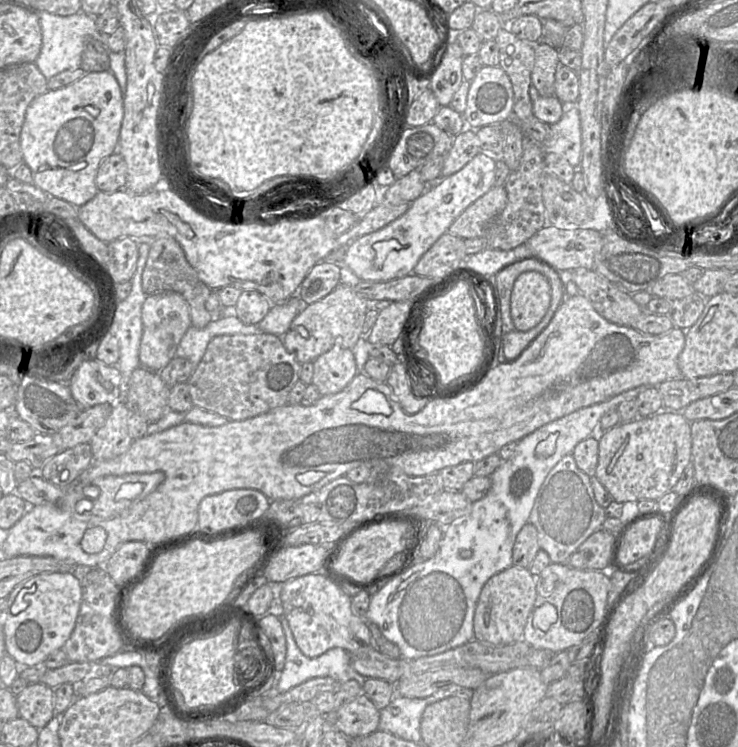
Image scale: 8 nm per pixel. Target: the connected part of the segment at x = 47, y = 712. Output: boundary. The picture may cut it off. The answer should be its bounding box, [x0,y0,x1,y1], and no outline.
[18,683,55,729]

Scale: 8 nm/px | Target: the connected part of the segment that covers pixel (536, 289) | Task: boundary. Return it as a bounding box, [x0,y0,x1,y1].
[511,271,551,332]

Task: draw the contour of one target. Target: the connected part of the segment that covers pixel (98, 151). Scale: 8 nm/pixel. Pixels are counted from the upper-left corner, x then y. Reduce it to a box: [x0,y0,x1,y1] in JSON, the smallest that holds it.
[20,71,124,206]

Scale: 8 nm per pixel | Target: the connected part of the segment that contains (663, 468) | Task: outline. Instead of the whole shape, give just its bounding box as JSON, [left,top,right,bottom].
[595,410,691,503]

